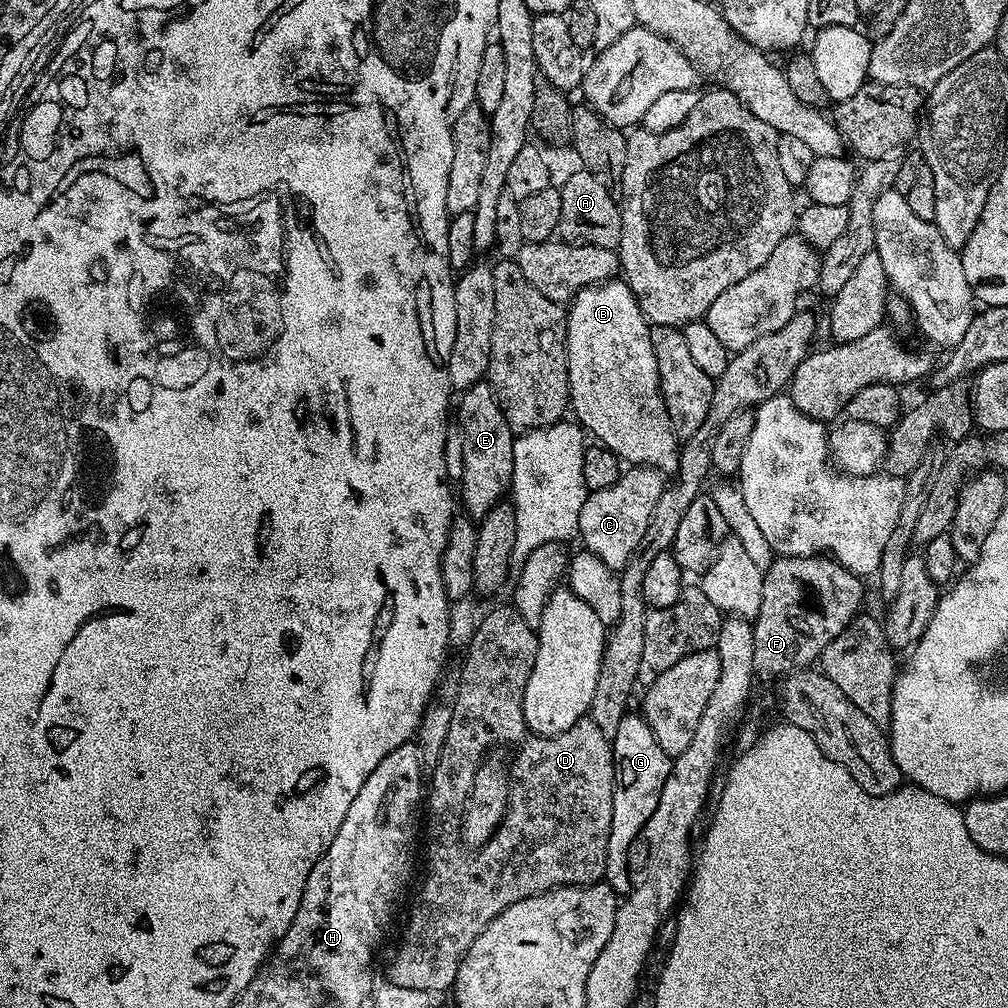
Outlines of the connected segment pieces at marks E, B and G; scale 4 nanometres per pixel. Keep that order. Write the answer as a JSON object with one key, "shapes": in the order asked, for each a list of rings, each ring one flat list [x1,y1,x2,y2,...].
{"shapes":[[[487,379,478,381,474,386,463,389,459,393,460,405,455,405,454,420,460,423,460,488,458,484,458,500,464,503,463,511,469,517,479,518,487,514,494,505,505,499,512,486,514,470,514,429,506,422,502,414,502,406,498,406,498,398,488,384]],[[623,279,583,288,571,301,568,313,568,399,570,412,581,428,592,432,628,466,647,466,665,474,676,474,682,445,670,422,664,396,660,393,658,362,652,345,652,328,636,301,636,295]],[[627,714,618,723,617,733,611,738,612,758,616,766,616,785,614,786,614,814,610,822,609,848,603,879,616,886,628,880,628,851,638,840,646,822,654,814,662,795,666,778,671,774,673,757,658,746,654,730,645,722,643,715]]]}

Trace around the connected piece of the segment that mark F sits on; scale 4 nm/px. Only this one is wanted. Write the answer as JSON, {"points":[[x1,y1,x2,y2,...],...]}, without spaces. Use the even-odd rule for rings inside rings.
{"points":[[828,554,776,556,772,563,763,569,763,574,762,606,752,624,754,666,757,677,783,678,797,670,815,665,826,646,830,646,834,638,838,638,848,629,852,619,861,611,865,581],[808,592,816,599,816,608,804,608,804,599,807,598]]}

